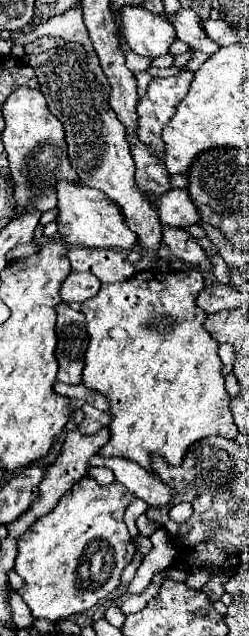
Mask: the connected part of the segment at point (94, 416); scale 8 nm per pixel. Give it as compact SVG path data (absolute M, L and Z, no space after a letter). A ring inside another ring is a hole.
M84 403L84 405L82 405L82 411L84 411L86 419L78 425L80 433L84 433L84 435L92 435L92 433L96 433L100 427L110 425L110 419L112 419L112 417L110 417L110 413L100 411L100 409L96 409L96 407L88 405L88 403Z

